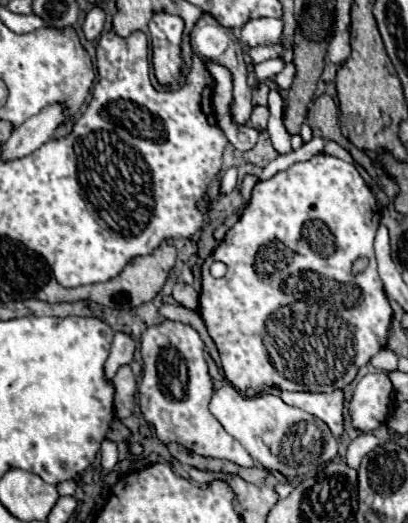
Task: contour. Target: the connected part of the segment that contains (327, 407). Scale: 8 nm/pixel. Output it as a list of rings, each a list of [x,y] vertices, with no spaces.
[[[335,390],[331,394],[281,392],[281,398],[285,404],[321,418],[335,436],[343,434],[343,390]]]

